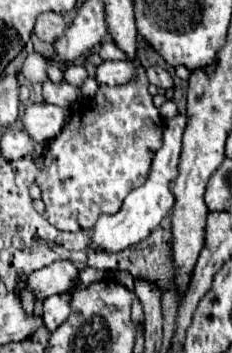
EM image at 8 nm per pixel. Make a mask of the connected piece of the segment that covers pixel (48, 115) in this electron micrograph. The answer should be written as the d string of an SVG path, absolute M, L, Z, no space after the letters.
M49 103L29 105L25 107L21 123L35 143L47 143L61 133L67 115L69 111L57 105L49 105Z

